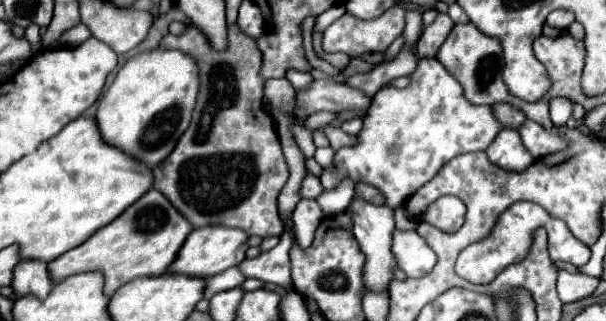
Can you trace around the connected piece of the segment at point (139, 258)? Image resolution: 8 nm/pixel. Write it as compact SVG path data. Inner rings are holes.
M149 190L137 202L133 202L121 216L117 216L107 226L99 228L81 246L61 254L49 262L49 276L53 282L61 282L67 276L81 272L101 272L105 276L103 294L113 296L119 286L141 276L165 274L169 264L175 260L177 250L191 232L191 224L173 210L171 202L163 198L161 192Z

